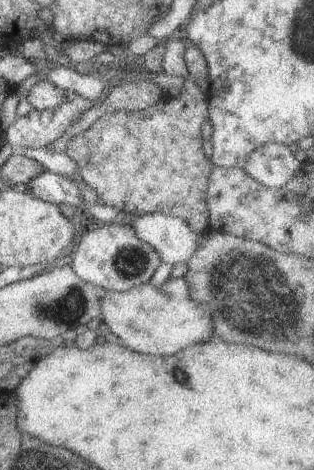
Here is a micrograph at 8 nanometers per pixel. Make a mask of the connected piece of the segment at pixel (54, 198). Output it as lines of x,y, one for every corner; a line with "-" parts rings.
42,171
35,175
28,183
30,193
39,200
54,205
67,204
75,209
85,204
80,197
79,188
76,183
67,177

